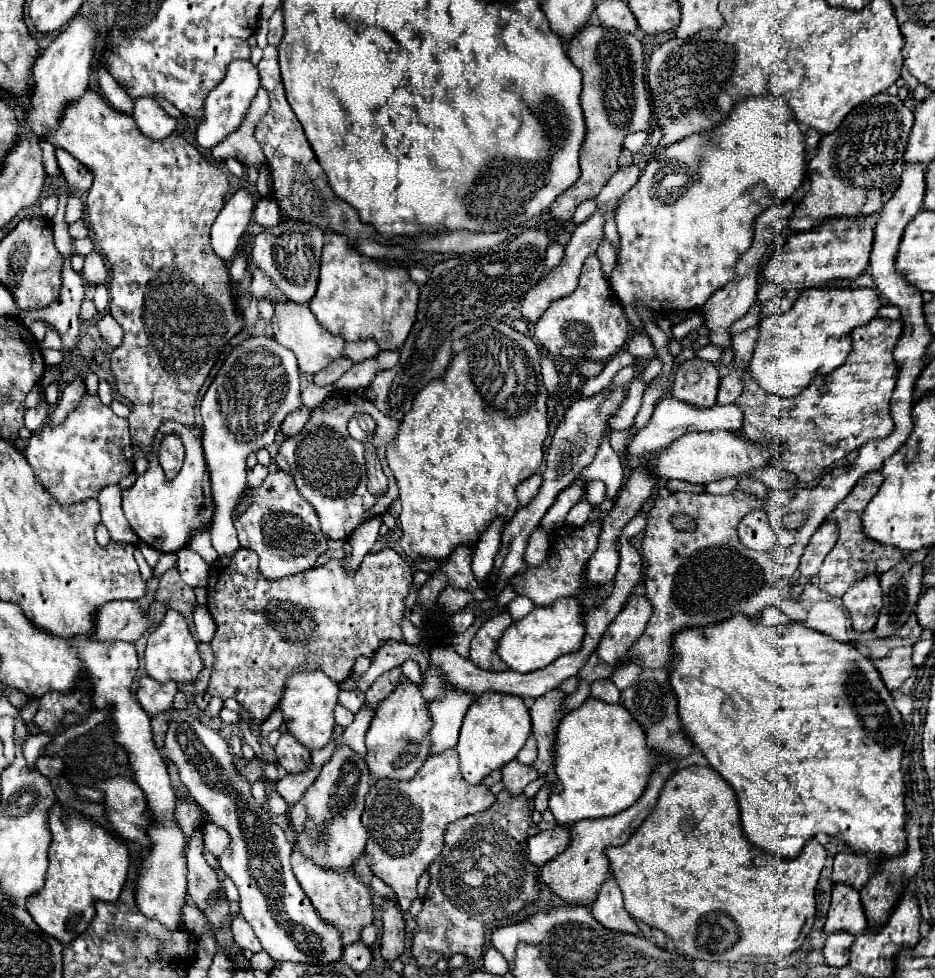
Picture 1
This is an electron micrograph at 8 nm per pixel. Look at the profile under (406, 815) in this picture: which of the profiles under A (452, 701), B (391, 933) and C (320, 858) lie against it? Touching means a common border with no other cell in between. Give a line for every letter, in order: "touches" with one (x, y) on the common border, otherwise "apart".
A: touches (444, 750)
B: touches (399, 906)
C: touches (362, 813)

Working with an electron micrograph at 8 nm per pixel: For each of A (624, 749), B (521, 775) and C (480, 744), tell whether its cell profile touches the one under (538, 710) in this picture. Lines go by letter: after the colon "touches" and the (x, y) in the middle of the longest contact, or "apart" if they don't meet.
A: touches (556, 728)
B: touches (535, 769)
C: touches (530, 718)

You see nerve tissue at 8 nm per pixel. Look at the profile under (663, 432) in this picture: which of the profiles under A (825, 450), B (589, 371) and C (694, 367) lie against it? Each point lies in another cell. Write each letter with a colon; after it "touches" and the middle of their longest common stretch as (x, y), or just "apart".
A: touches (743, 415)
B: apart
C: touches (689, 404)

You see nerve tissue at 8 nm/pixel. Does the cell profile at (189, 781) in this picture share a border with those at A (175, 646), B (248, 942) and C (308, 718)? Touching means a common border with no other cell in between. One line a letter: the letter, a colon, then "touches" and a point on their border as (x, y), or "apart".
A: apart
B: touches (252, 930)
C: apart

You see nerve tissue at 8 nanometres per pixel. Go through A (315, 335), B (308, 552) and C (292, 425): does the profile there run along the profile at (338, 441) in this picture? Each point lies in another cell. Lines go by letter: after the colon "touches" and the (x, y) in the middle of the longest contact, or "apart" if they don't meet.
A: apart
B: touches (309, 503)
C: touches (303, 428)

